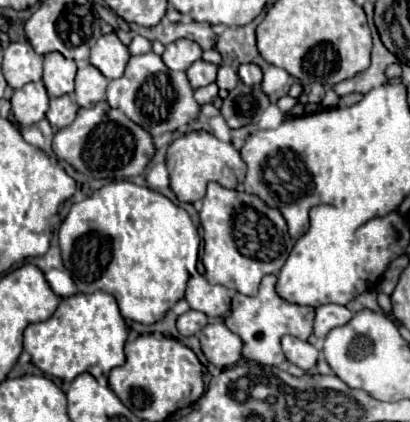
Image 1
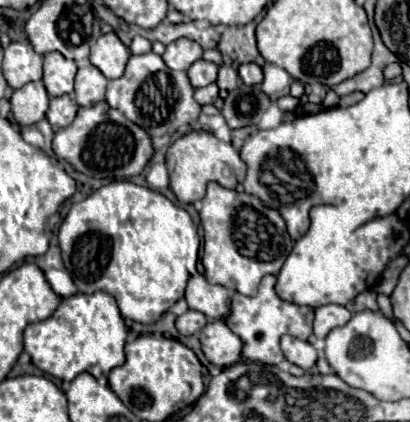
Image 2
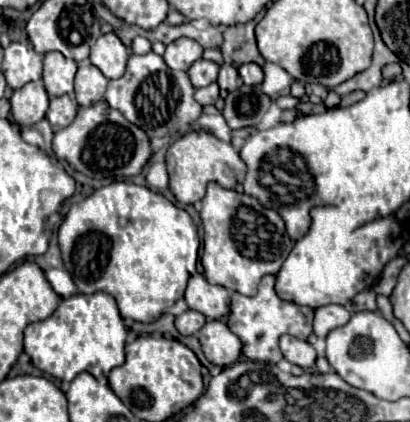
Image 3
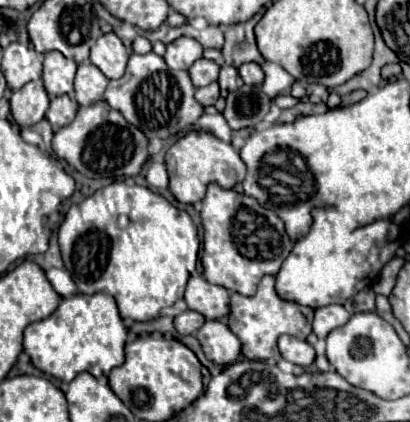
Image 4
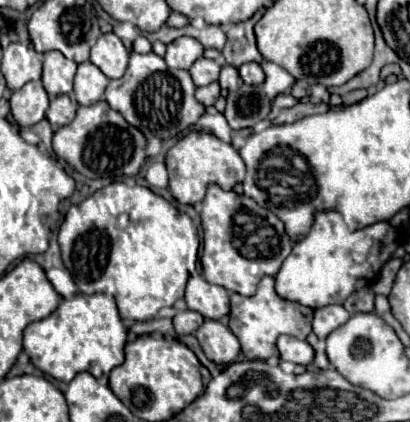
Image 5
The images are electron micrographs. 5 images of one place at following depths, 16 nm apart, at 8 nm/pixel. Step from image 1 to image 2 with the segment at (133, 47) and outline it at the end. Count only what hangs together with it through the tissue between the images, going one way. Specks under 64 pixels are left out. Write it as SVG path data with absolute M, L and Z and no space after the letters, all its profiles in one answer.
M134 36L132 44L130 44L130 52L132 54L146 54L150 50L152 50L152 44L144 36Z

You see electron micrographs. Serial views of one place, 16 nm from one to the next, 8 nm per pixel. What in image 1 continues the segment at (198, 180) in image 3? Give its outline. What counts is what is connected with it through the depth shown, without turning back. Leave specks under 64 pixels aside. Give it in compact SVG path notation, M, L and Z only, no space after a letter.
M204 130L188 132L174 140L166 154L166 166L170 172L170 188L180 202L202 200L208 182L218 182L224 188L236 188L236 184L242 182L246 174L246 164L240 158L240 152L230 142L222 142Z

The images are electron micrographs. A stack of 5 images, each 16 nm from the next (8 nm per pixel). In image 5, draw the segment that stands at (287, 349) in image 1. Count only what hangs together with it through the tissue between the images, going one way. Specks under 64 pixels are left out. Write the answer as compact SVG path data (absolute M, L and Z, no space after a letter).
M280 336L278 350L280 350L280 358L292 364L310 366L314 362L314 348L308 342L298 340L294 336Z

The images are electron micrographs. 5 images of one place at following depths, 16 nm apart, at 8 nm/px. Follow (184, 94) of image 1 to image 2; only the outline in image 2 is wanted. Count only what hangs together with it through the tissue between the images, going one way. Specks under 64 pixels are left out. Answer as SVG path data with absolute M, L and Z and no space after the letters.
M148 52L142 56L130 56L124 76L108 82L106 100L112 108L122 110L128 120L144 128L152 138L156 138L168 132L172 134L200 116L200 104L196 104L192 94L194 88L190 86L186 72L170 70L158 54Z

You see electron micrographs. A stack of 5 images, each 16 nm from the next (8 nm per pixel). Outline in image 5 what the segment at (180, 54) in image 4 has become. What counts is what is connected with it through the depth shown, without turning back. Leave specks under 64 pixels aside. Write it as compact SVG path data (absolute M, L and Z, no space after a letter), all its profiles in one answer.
M182 36L182 38L174 40L172 44L168 44L164 60L166 60L166 64L170 68L188 70L198 58L202 58L202 52L204 52L204 48L202 48L202 44L198 40Z

